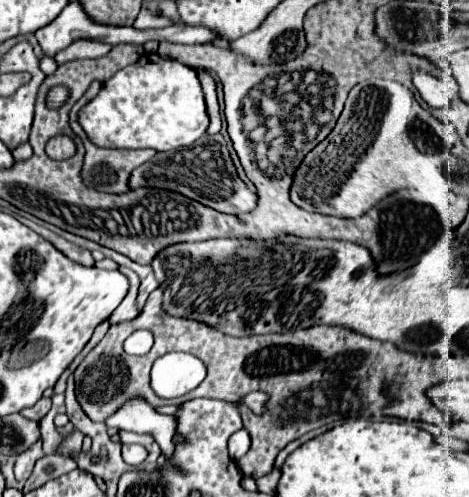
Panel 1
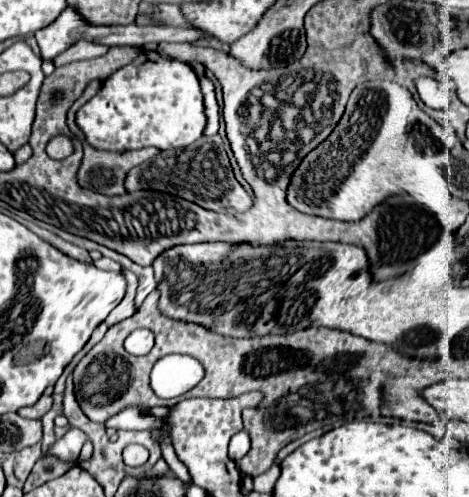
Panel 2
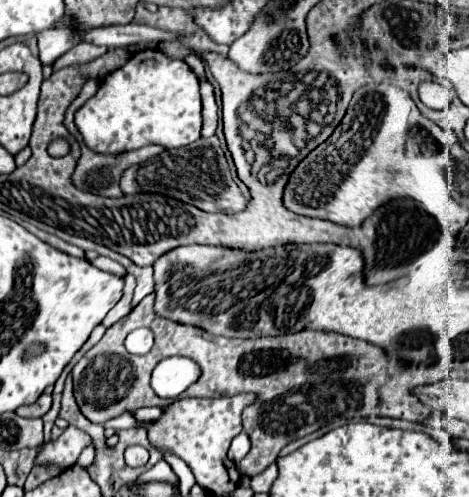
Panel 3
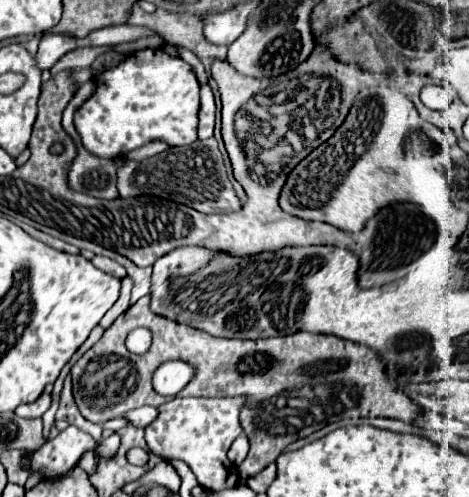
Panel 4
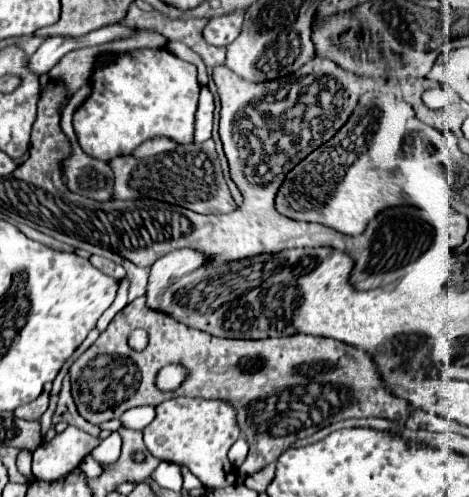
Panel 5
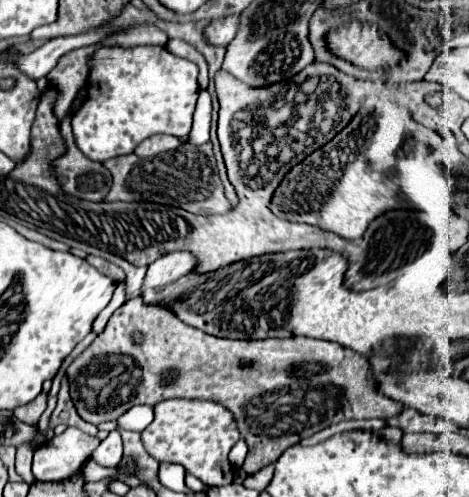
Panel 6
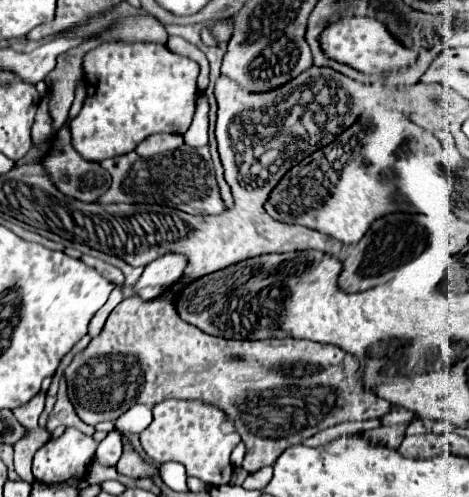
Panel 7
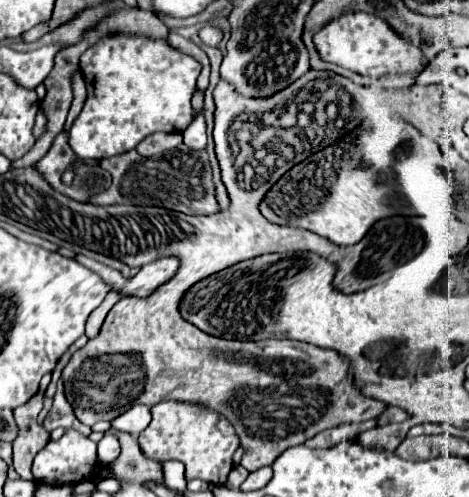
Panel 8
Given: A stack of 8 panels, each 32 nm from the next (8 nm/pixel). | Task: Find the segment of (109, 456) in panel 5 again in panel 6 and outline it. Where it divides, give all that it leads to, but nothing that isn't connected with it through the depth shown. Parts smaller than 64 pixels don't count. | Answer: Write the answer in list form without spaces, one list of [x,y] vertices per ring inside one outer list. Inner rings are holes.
[[[114,430],[94,450],[92,460],[98,462],[100,466],[116,466],[120,462],[120,458],[122,458],[122,438],[120,438],[120,432]]]

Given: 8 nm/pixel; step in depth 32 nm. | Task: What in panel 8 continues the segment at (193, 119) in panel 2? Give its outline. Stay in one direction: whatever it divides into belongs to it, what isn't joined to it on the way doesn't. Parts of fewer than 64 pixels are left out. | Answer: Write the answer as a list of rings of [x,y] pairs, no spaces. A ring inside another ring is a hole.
[[[112,34],[88,48],[80,58],[88,98],[69,131],[69,145],[79,158],[109,158],[132,150],[148,134],[184,132],[192,120],[190,98],[202,66],[172,48],[168,40],[144,34]]]

